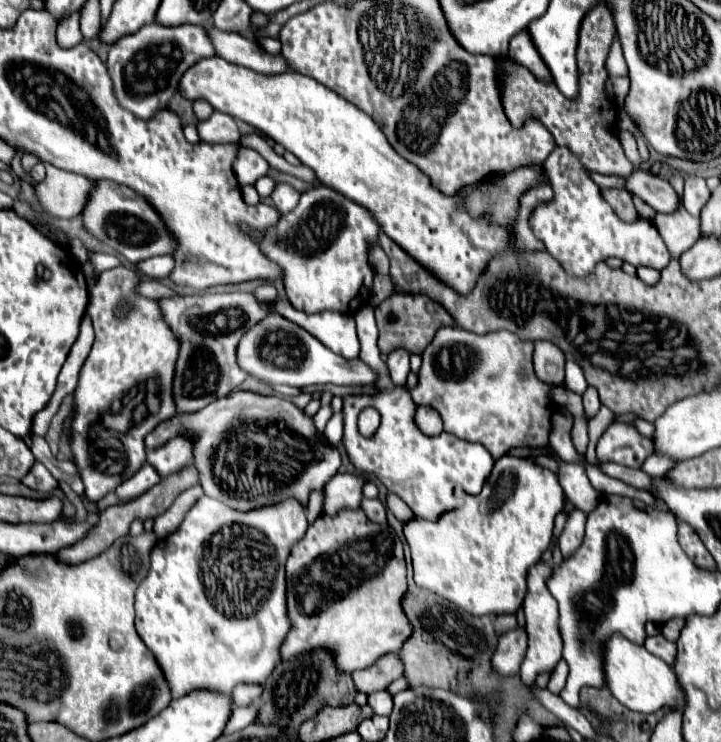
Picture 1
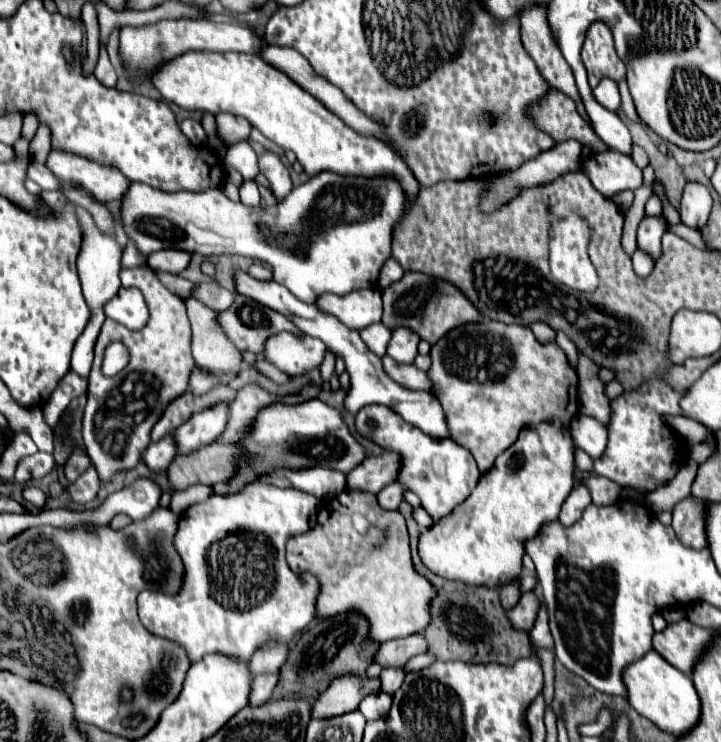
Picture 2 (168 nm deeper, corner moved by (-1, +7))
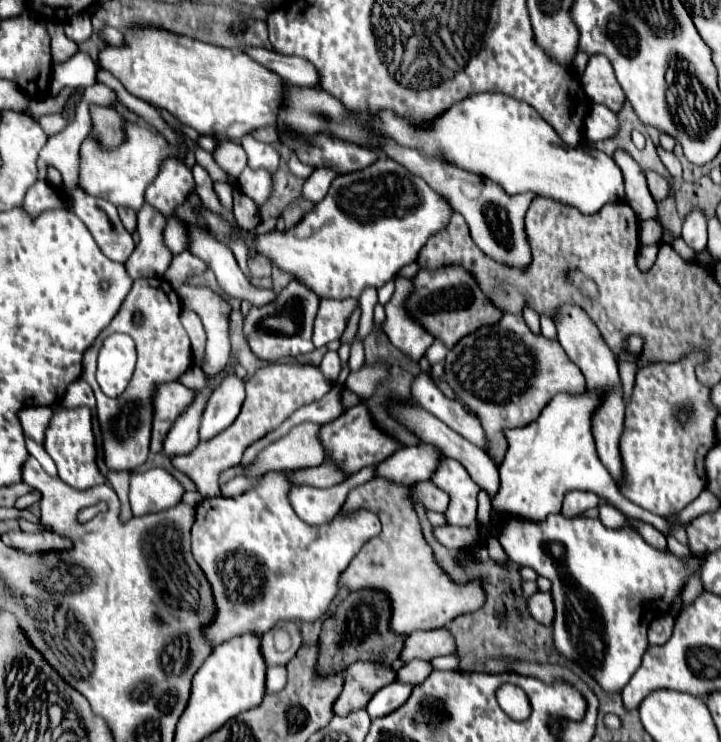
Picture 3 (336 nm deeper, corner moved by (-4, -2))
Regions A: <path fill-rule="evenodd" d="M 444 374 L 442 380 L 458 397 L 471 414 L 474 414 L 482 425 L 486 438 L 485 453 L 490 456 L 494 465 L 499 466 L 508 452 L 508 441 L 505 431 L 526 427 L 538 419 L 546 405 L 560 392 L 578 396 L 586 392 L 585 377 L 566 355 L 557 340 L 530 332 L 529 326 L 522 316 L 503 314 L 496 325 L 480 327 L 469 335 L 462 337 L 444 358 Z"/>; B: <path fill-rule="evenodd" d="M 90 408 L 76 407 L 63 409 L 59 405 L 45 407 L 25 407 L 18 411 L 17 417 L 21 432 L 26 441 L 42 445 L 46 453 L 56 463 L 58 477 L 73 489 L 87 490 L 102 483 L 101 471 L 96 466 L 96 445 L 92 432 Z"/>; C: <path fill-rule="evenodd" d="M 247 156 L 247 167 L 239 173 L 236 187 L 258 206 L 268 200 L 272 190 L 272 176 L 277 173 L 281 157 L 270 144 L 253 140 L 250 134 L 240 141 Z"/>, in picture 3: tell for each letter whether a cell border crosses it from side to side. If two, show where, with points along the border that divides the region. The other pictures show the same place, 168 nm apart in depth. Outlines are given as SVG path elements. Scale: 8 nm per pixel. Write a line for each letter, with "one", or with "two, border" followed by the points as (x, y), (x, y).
A: one
B: two, border (51, 407), (52, 416), (45, 429), (43, 446)
C: two, border (247, 166), (249, 165), (255, 169), (263, 168), (271, 176)

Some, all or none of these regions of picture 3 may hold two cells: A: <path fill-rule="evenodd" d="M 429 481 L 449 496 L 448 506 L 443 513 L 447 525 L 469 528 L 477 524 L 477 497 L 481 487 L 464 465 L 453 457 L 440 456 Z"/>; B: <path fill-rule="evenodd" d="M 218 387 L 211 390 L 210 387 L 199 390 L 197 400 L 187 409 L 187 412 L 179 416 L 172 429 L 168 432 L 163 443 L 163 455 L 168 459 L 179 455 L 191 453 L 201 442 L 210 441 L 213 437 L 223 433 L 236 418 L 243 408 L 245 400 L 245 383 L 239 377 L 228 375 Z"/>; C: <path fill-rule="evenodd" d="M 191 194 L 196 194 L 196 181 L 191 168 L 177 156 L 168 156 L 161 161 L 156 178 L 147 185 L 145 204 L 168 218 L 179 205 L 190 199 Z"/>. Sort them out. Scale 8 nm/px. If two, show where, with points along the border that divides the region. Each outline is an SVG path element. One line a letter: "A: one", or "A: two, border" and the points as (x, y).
A: one
B: two, border (211, 390), (202, 410), (198, 426), (198, 440), (200, 442)
C: one

